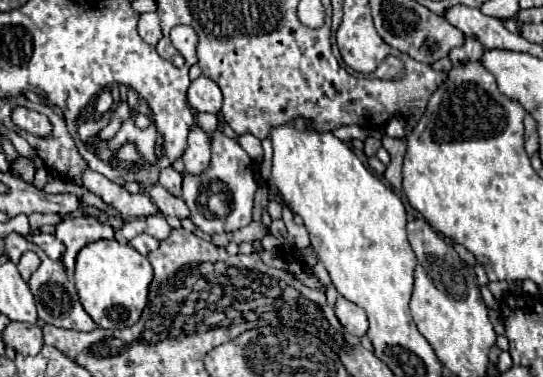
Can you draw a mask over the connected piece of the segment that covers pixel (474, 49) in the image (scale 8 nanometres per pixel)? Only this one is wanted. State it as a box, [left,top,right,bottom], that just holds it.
[450,39,482,65]

